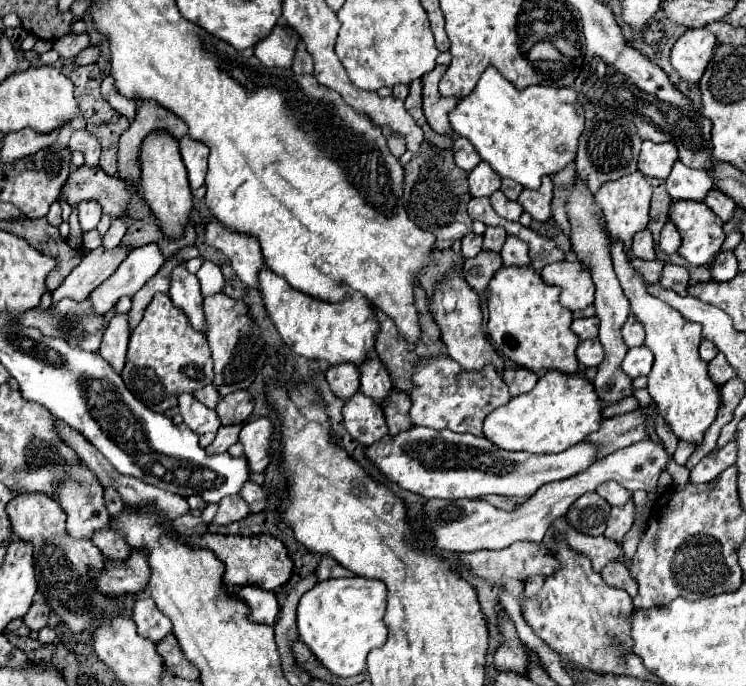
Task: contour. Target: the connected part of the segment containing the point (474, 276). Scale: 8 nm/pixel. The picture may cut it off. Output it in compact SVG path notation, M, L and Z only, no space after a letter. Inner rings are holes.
M482 250L478 256L468 258L464 262L464 280L476 290L476 292L484 292L484 288L488 286L490 278L494 276L494 272L502 266L502 258L498 252L490 252L490 250Z

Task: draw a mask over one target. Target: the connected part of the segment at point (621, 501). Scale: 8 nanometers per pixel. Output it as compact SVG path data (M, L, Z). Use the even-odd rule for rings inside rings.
M618 482L600 484L596 492L598 492L604 500L608 500L610 506L618 506L618 508L626 506L626 502L632 498L632 494L630 494L626 488L622 488Z

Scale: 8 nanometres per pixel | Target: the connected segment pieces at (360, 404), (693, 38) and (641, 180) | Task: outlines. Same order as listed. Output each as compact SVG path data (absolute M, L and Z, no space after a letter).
M360 392L344 404L342 414L348 434L362 446L370 446L388 434L382 406L374 404L368 396L362 396Z
M688 28L674 44L670 62L680 78L688 82L698 82L710 56L714 52L716 38L708 28Z
M628 174L622 176L614 182L606 182L600 186L600 190L594 194L594 200L600 204L604 218L606 218L606 230L610 236L620 238L624 242L624 248L630 250L632 244L632 236L638 230L644 230L648 226L648 208L650 208L650 196L652 196L652 186L648 184L648 180L640 174Z

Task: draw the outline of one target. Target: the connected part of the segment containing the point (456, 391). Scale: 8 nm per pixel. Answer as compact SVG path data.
M446 354L430 360L422 358L412 380L414 390L410 394L410 418L416 426L428 426L434 430L448 428L452 432L470 432L474 436L482 436L482 422L486 414L510 400L508 386L494 372L494 368L484 368L482 372L466 372Z

